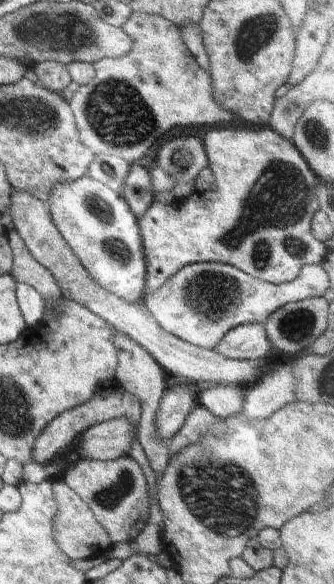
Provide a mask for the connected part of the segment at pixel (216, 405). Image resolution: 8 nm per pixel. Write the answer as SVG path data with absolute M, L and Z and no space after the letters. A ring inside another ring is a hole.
M218 384L216 387L208 388L199 393L198 403L202 404L216 417L233 419L242 413L244 396L234 389Z

